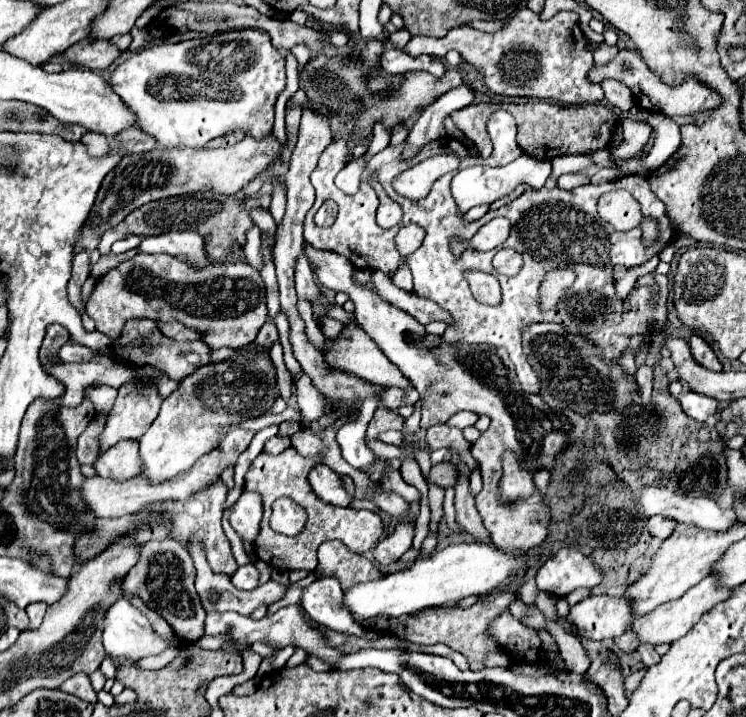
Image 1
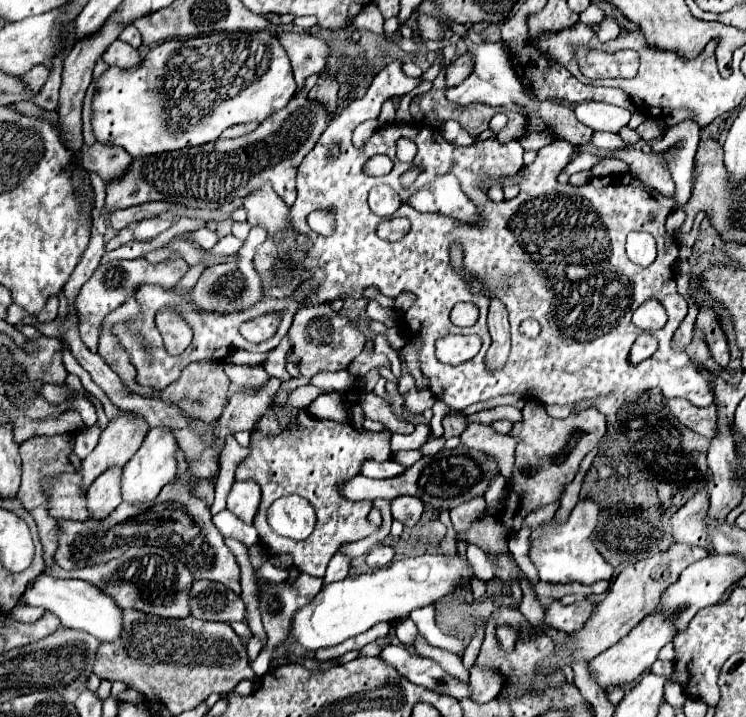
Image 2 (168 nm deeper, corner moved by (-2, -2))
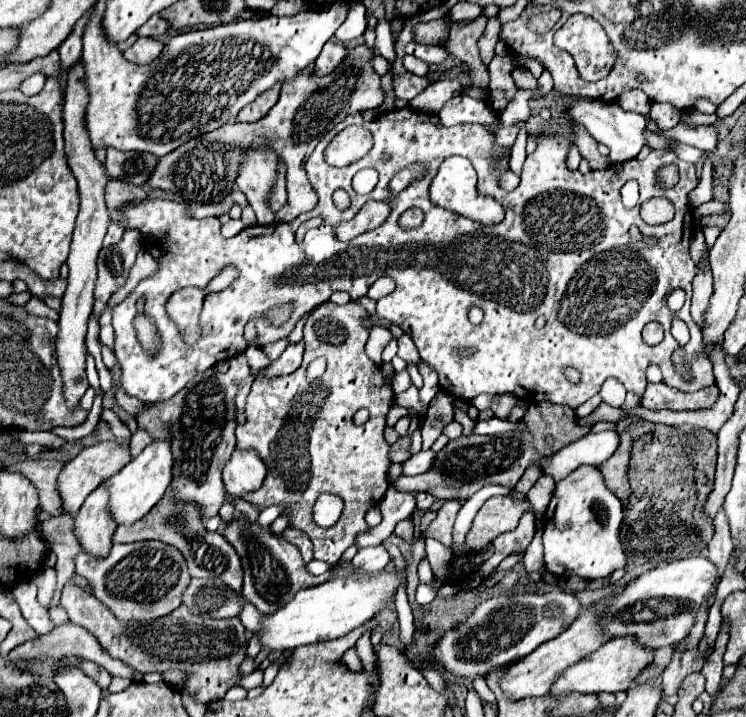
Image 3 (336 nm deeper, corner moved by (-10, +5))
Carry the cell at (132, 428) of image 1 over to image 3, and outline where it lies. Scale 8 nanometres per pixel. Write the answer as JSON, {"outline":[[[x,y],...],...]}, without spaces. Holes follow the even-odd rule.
{"outline":[[[103,441],[103,443],[97,443],[97,445],[83,449],[75,459],[65,463],[65,467],[63,467],[63,471],[59,473],[59,479],[57,479],[57,491],[59,491],[59,497],[63,501],[63,513],[69,513],[69,515],[75,517],[79,507],[87,499],[87,495],[91,491],[95,491],[111,475],[121,471],[129,461],[131,461],[129,447],[123,447],[117,441]]]}

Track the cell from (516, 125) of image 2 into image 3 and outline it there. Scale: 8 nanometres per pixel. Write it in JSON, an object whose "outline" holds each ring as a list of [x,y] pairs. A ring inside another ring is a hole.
{"outline":[[[479,15],[469,23],[451,23],[447,39],[447,51],[468,66],[471,81],[477,87],[489,85],[487,67],[483,65],[477,51],[477,39],[481,37],[485,23],[487,23],[485,15]]]}

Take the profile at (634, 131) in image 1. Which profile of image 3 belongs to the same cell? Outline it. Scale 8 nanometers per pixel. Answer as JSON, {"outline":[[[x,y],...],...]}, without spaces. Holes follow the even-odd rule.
{"outline":[[[653,103],[649,117],[657,123],[659,129],[671,129],[681,121],[681,111],[671,103]]]}

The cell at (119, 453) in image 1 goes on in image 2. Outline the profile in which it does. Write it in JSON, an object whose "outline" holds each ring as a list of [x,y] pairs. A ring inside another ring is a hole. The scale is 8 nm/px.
{"outline":[[[111,466],[111,470],[105,470],[87,490],[87,506],[93,514],[95,520],[101,520],[109,516],[121,502],[121,482],[123,468],[121,466]]]}

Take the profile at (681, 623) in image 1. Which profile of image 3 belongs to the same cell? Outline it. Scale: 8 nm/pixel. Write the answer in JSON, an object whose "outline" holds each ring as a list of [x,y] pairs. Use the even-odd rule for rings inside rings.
{"outline":[[[633,637],[611,639],[609,643],[605,643],[603,647],[599,647],[591,655],[587,655],[583,661],[567,667],[567,671],[563,671],[563,675],[559,675],[559,679],[555,679],[555,683],[551,685],[549,695],[553,695],[557,699],[563,699],[569,693],[595,695],[595,693],[601,693],[601,691],[607,691],[607,693],[627,691],[631,681],[653,661],[653,655],[655,655],[655,651],[639,647]]]}

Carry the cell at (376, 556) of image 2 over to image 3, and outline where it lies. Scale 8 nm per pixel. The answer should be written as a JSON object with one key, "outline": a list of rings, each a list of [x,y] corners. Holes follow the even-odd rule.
{"outline":[[[375,545],[375,547],[363,547],[363,551],[357,551],[357,555],[353,557],[353,565],[357,569],[363,569],[367,573],[379,573],[387,567],[387,563],[391,561],[387,549],[383,545]]]}

